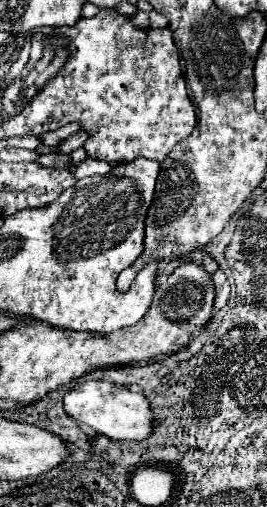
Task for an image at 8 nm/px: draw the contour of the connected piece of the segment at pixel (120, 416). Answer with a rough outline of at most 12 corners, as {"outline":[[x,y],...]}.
{"outline":[[106,380],[64,394],[80,426],[112,440],[146,440],[144,394]]}

